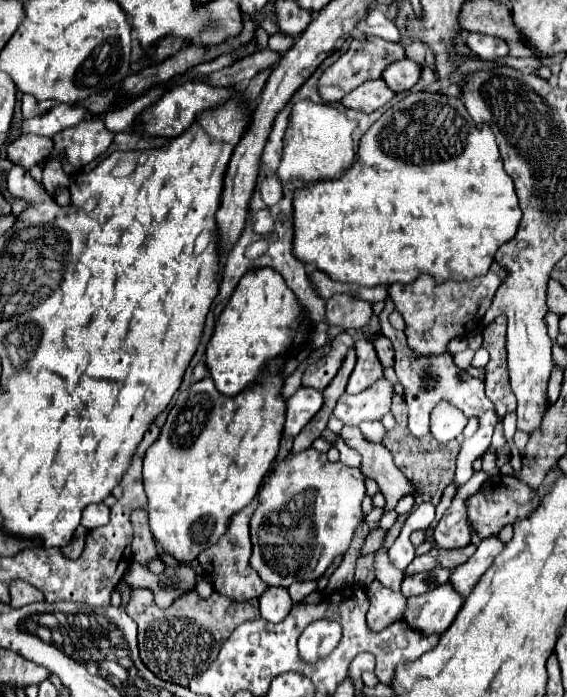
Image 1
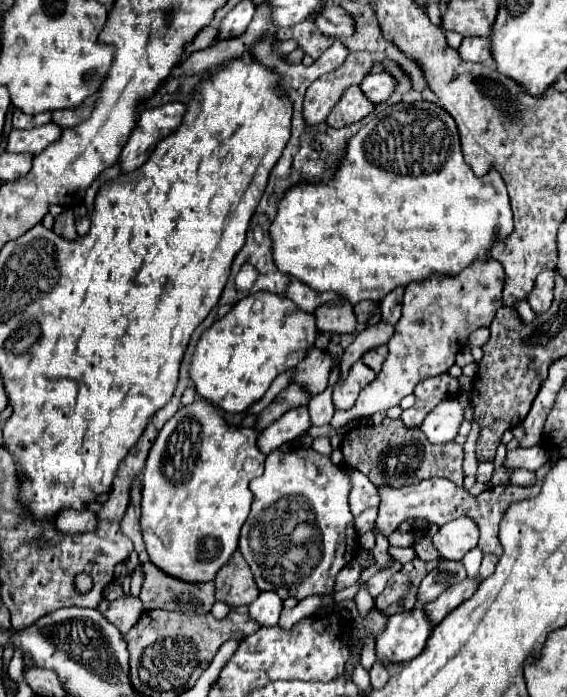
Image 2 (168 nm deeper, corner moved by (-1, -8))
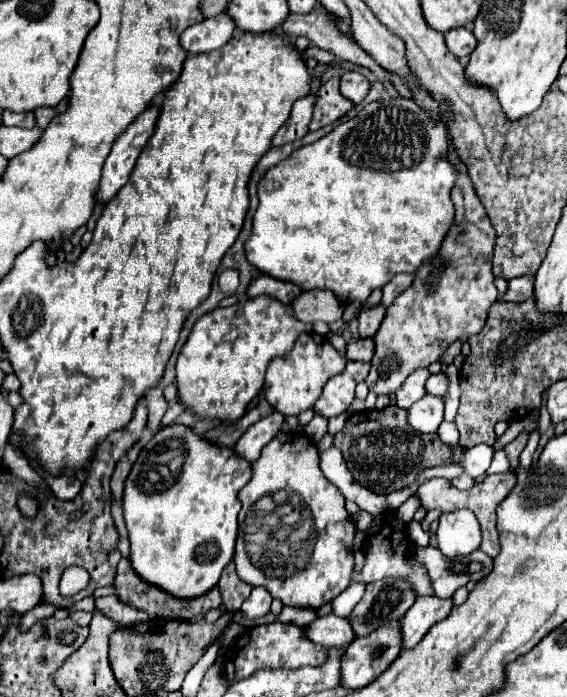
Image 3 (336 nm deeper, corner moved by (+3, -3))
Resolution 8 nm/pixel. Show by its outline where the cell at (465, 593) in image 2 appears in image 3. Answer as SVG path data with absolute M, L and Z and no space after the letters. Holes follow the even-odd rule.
M419 596L417 602L401 618L401 644L403 650L413 648L433 624L447 618L453 604L451 598L443 600L437 596Z

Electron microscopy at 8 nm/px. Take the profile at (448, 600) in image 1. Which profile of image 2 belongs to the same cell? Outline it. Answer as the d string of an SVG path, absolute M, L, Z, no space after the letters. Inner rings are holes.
M421 607L391 615L387 629L375 639L377 659L385 665L415 659L425 649L433 629L435 625Z

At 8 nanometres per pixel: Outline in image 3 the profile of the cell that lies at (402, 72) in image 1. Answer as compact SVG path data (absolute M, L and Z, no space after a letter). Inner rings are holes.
M345 72L341 76L339 88L341 88L341 94L347 100L351 100L353 104L359 104L367 96L367 92L369 92L369 82L365 80L365 76L361 76L357 72Z

